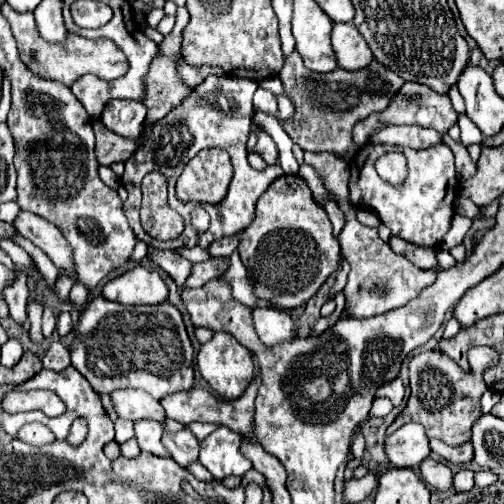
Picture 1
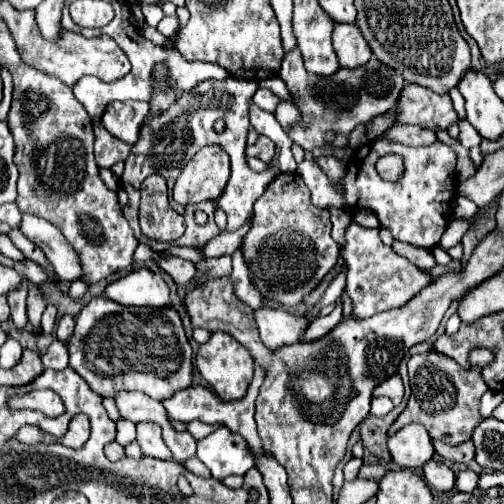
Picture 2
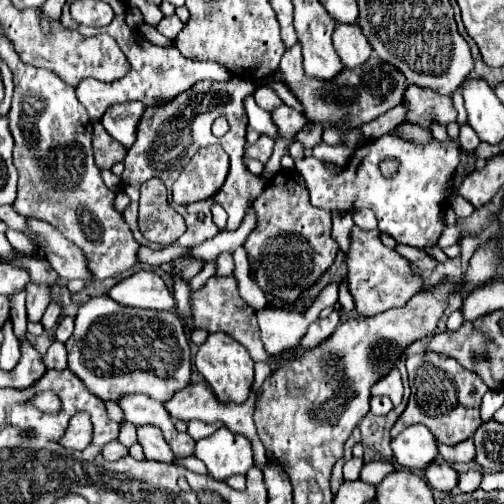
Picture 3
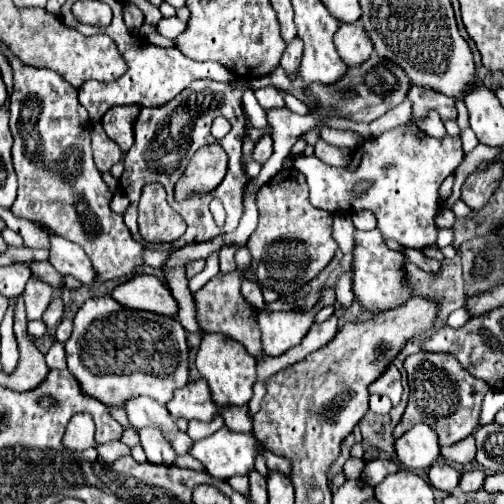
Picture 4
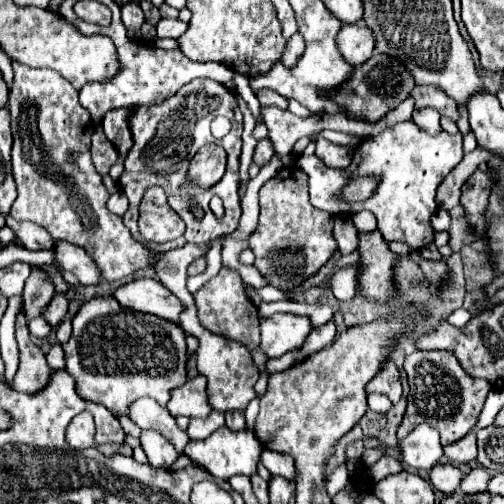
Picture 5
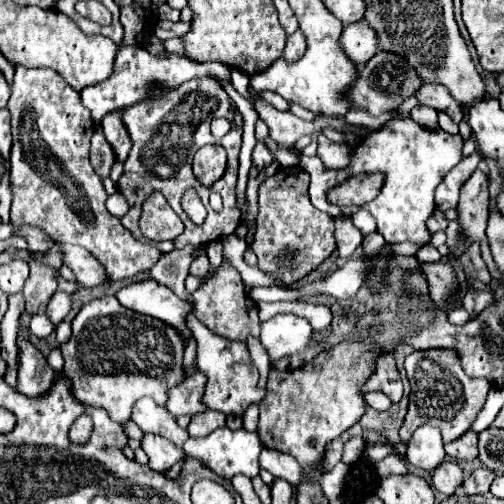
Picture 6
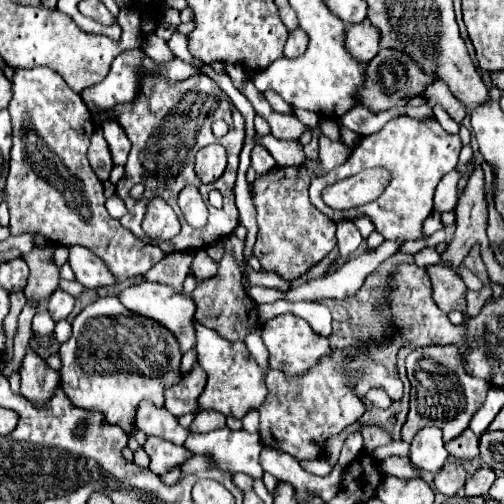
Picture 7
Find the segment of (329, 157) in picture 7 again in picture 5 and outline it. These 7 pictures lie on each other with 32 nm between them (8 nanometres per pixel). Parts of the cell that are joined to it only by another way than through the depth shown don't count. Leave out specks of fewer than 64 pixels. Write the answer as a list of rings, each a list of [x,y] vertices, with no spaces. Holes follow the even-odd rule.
[[[318,134],[318,138],[316,138],[316,156],[320,156],[320,160],[327,167],[345,169],[351,163],[352,150],[342,148],[342,146],[334,146]]]

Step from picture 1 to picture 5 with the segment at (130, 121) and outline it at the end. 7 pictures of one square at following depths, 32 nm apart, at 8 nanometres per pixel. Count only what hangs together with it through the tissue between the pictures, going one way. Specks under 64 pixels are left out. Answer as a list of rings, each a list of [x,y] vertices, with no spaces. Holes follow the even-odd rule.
[[[114,108],[112,112],[106,112],[104,120],[102,120],[102,128],[104,134],[108,136],[108,140],[112,140],[116,144],[116,148],[120,150],[120,156],[124,158],[132,146],[132,132],[128,130],[128,116],[132,114],[132,108]]]

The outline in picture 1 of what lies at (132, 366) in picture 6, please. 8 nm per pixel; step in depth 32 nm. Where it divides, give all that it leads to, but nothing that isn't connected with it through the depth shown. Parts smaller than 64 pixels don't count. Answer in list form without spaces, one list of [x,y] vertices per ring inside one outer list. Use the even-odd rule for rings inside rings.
[[[94,296],[80,316],[70,356],[72,366],[98,394],[110,394],[118,388],[140,388],[160,400],[166,394],[194,386],[194,348],[180,310],[170,302],[124,306]]]

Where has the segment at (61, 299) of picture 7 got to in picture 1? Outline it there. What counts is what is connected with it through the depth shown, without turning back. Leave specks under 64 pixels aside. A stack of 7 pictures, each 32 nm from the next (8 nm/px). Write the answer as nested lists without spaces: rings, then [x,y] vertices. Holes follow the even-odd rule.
[[[46,308],[46,310],[44,310],[44,316],[42,316],[42,332],[44,332],[44,336],[46,336],[46,338],[50,338],[54,330],[56,330],[54,310],[52,310],[52,308]]]

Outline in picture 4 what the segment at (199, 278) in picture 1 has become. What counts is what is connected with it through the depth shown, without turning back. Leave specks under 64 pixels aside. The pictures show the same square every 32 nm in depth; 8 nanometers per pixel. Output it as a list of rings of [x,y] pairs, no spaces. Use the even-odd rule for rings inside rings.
[[[224,248],[220,252],[220,272],[232,272],[236,268],[234,252],[236,252],[236,248]]]

